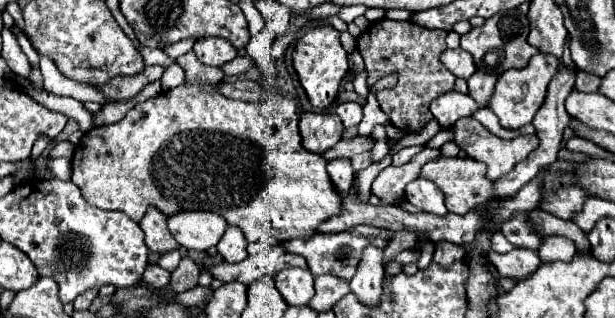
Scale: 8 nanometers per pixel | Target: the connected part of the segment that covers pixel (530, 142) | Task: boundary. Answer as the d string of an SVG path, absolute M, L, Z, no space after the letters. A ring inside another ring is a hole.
M461 118L455 124L455 144L467 152L469 158L485 162L487 164L487 178L489 180L499 180L501 176L509 174L509 170L515 168L517 162L525 160L539 144L535 134L525 134L525 136L517 136L513 140L503 140L495 134L491 134L481 122L477 122L475 118Z

